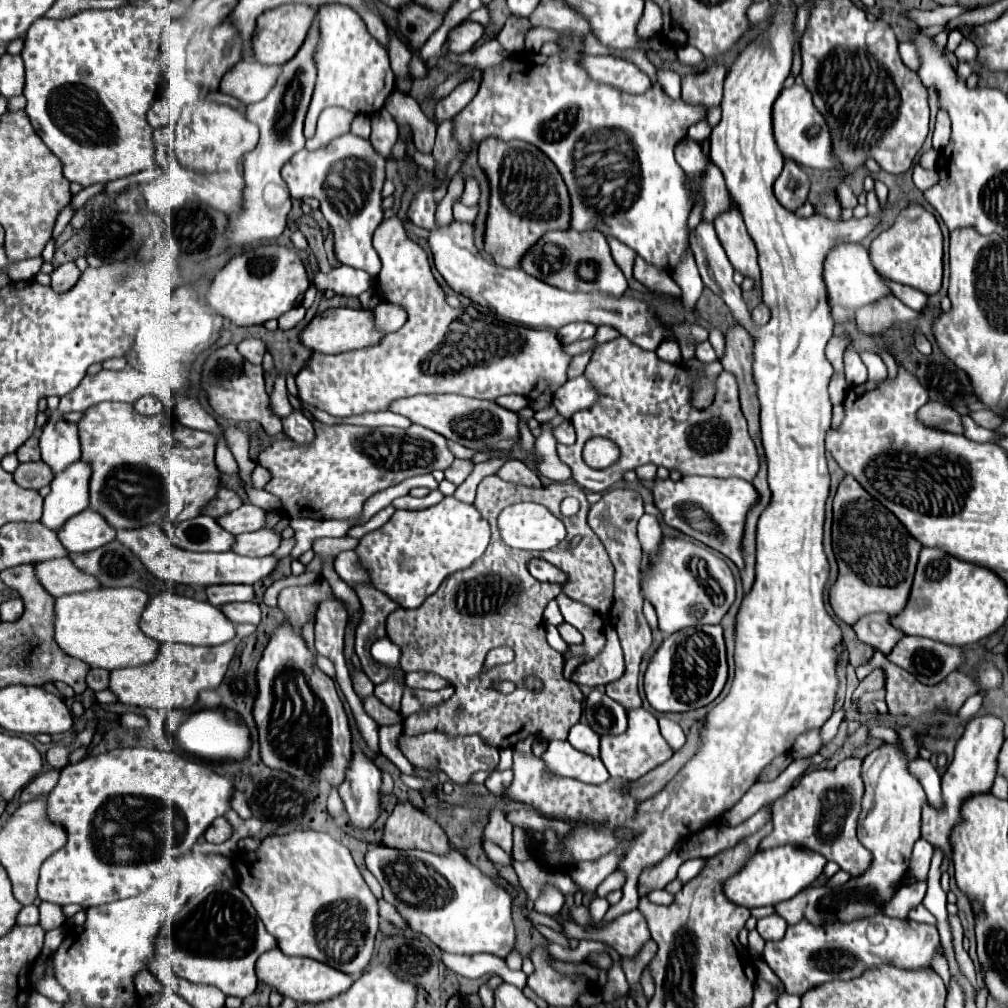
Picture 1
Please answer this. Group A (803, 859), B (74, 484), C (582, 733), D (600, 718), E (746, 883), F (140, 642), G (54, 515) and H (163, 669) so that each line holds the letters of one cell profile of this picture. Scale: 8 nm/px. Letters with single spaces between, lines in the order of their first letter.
A E
B G
C
D
F
H

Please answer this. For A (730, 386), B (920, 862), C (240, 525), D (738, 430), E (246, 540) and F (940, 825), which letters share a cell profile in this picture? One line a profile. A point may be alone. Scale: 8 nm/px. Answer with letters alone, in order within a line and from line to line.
A D
B
C
E
F

